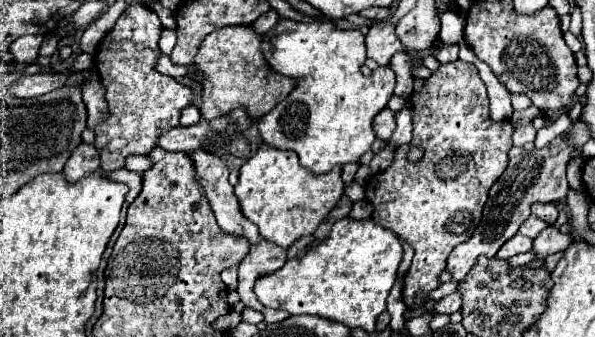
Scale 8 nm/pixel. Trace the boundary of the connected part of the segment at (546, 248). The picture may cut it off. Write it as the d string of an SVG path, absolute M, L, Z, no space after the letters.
M549 225L545 231L541 231L533 241L533 251L537 253L537 261L543 261L545 257L565 251L573 243L571 233L561 233L555 225Z

